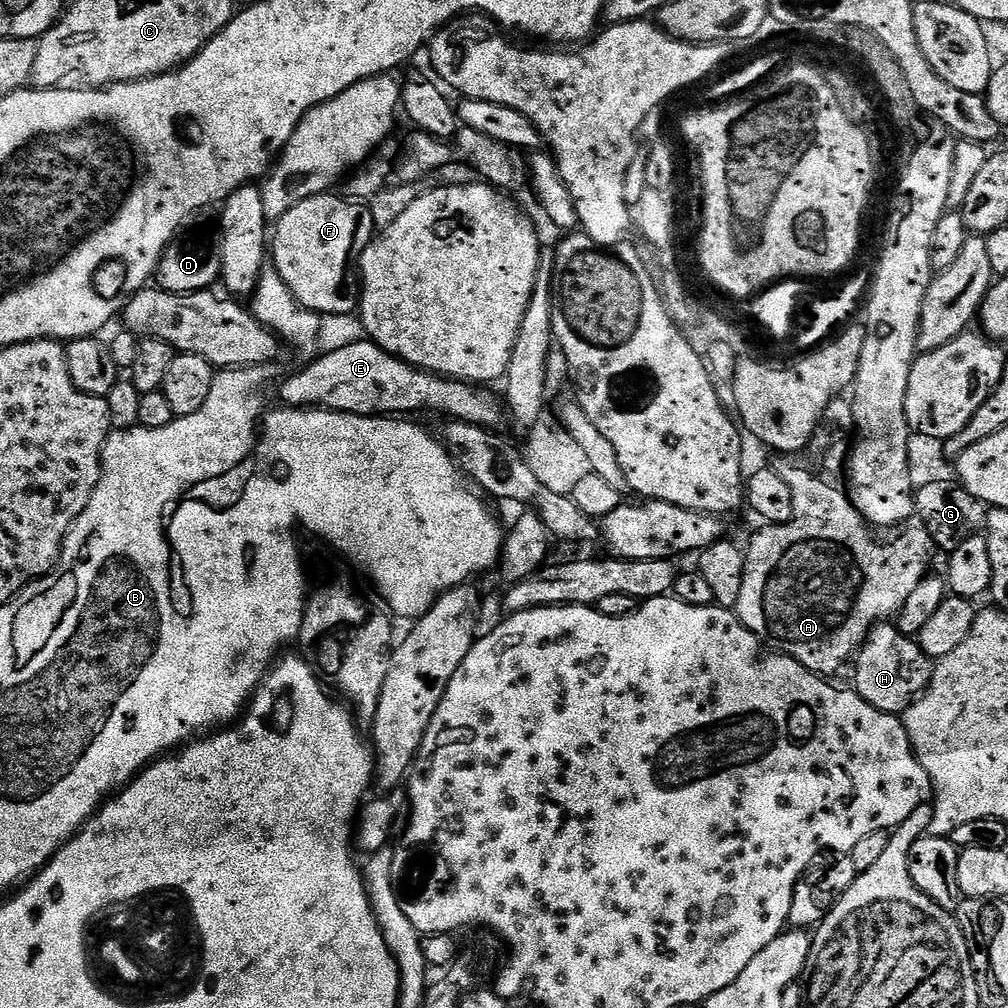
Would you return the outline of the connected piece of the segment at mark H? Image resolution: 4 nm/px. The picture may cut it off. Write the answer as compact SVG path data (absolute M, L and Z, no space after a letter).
M881 622L869 630L868 637L855 653L855 664L855 692L878 710L903 714L928 691L934 660L921 650L913 637L903 636L895 623Z

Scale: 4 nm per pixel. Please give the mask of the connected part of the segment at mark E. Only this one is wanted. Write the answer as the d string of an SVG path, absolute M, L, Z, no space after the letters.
M361 338L361 340L356 340L353 344L344 344L341 348L336 348L333 352L328 352L323 356L323 354L317 355L315 359L311 362L305 363L305 366L301 372L296 372L293 376L288 376L280 384L280 400L281 405L290 408L307 408L309 410L320 410L324 409L330 412L345 412L351 416L383 416L385 418L396 418L401 414L412 414L408 412L420 412L425 408L428 412L441 412L442 415L448 416L449 421L461 420L467 424L478 424L481 426L496 426L496 423L500 420L500 412L502 416L502 404L496 401L496 396L484 386L477 386L475 384L469 384L463 380L449 380L447 376L438 376L434 372L425 372L423 368L415 368L412 364L407 364L405 360L400 360L397 356L392 356L386 350L379 348L377 344L372 343L371 340L367 338Z

